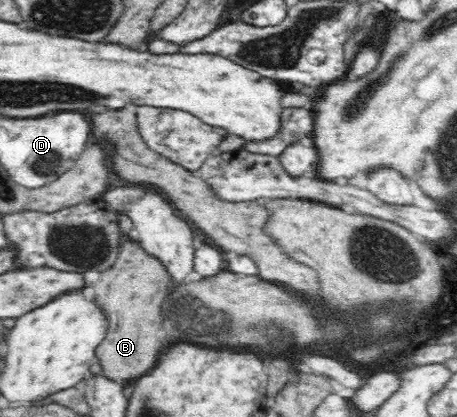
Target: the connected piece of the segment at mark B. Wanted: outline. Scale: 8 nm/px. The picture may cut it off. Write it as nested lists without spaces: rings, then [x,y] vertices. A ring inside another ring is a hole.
[[[136,240],[135,242],[121,242],[115,263],[108,270],[100,272],[99,280],[94,282],[91,288],[96,295],[96,305],[100,306],[100,311],[108,320],[108,330],[104,340],[96,347],[97,360],[102,367],[101,374],[104,377],[118,382],[118,380],[136,378],[136,374],[140,374],[141,377],[147,373],[146,370],[150,370],[154,362],[152,358],[156,358],[156,350],[164,346],[156,332],[162,328],[162,322],[164,322],[164,318],[160,318],[160,305],[164,302],[169,281],[170,275],[160,263],[160,259],[146,253]]]

